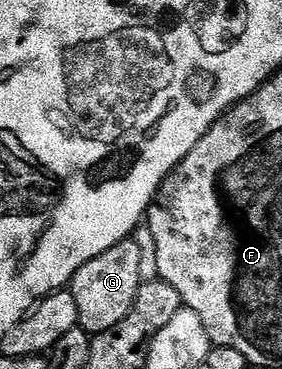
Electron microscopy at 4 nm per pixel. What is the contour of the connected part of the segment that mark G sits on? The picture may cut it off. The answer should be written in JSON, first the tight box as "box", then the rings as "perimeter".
{"box":[68,238,144,337],"perimeter":[[[128,238],[112,245],[112,249],[100,253],[100,257],[92,257],[92,261],[80,265],[70,279],[68,290],[76,301],[78,326],[91,337],[112,329],[130,312],[144,282],[142,253],[134,242],[133,238]]]}

